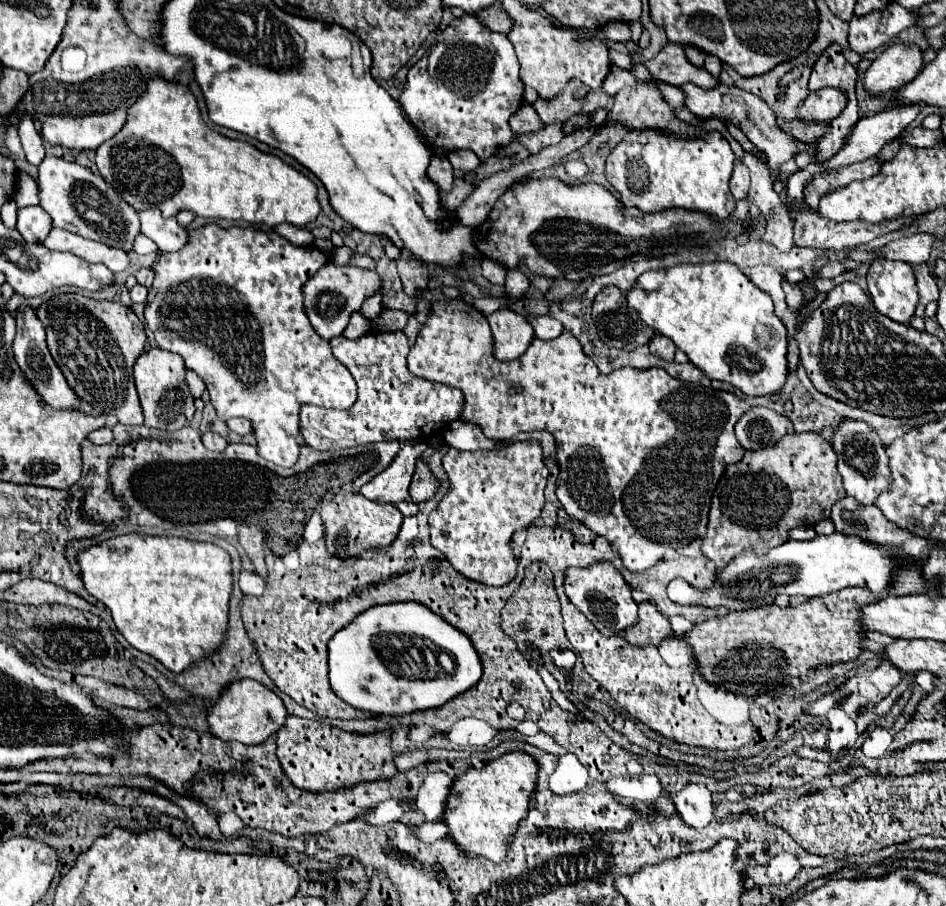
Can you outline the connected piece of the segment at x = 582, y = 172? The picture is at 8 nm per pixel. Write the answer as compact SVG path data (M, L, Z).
M570 160L570 162L566 162L566 172L570 174L570 176L574 176L574 178L582 178L582 176L586 176L586 164L584 162L580 162L580 160Z

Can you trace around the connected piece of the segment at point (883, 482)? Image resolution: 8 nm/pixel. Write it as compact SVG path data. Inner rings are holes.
M844 420L834 434L832 446L838 454L838 472L844 480L844 490L848 496L856 498L860 504L874 504L874 500L890 488L890 466L886 446L878 438L878 434L866 424L856 420Z

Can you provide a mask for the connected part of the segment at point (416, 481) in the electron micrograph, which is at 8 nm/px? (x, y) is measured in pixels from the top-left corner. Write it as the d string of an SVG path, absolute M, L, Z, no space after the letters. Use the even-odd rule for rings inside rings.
M418 458L416 470L414 470L414 476L412 476L412 482L410 482L410 500L416 502L416 504L422 504L422 502L426 502L428 498L434 496L436 488L438 488L436 478L428 470L426 462L422 458Z

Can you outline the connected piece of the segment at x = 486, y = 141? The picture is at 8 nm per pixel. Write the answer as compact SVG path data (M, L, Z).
M476 16L456 18L410 68L400 104L428 146L444 150L474 150L480 160L512 142L510 116L522 102L524 86L510 40L492 32Z

